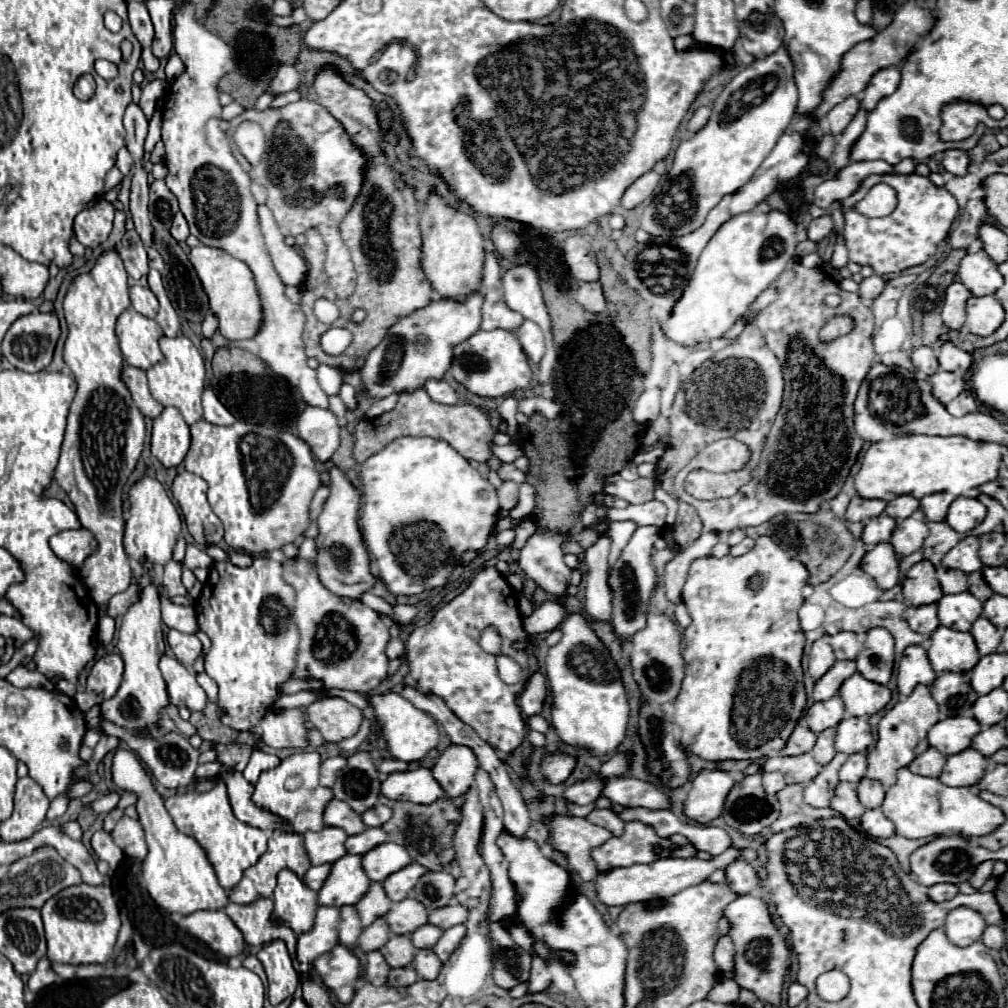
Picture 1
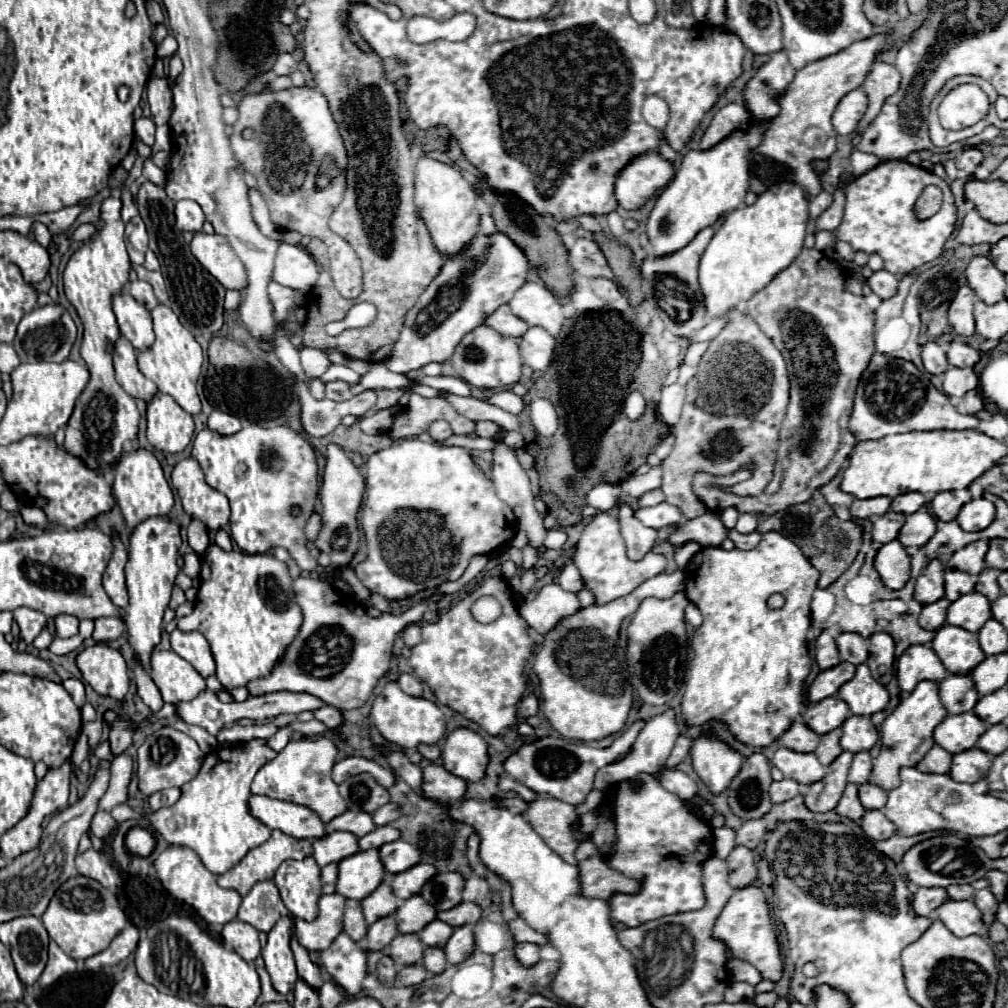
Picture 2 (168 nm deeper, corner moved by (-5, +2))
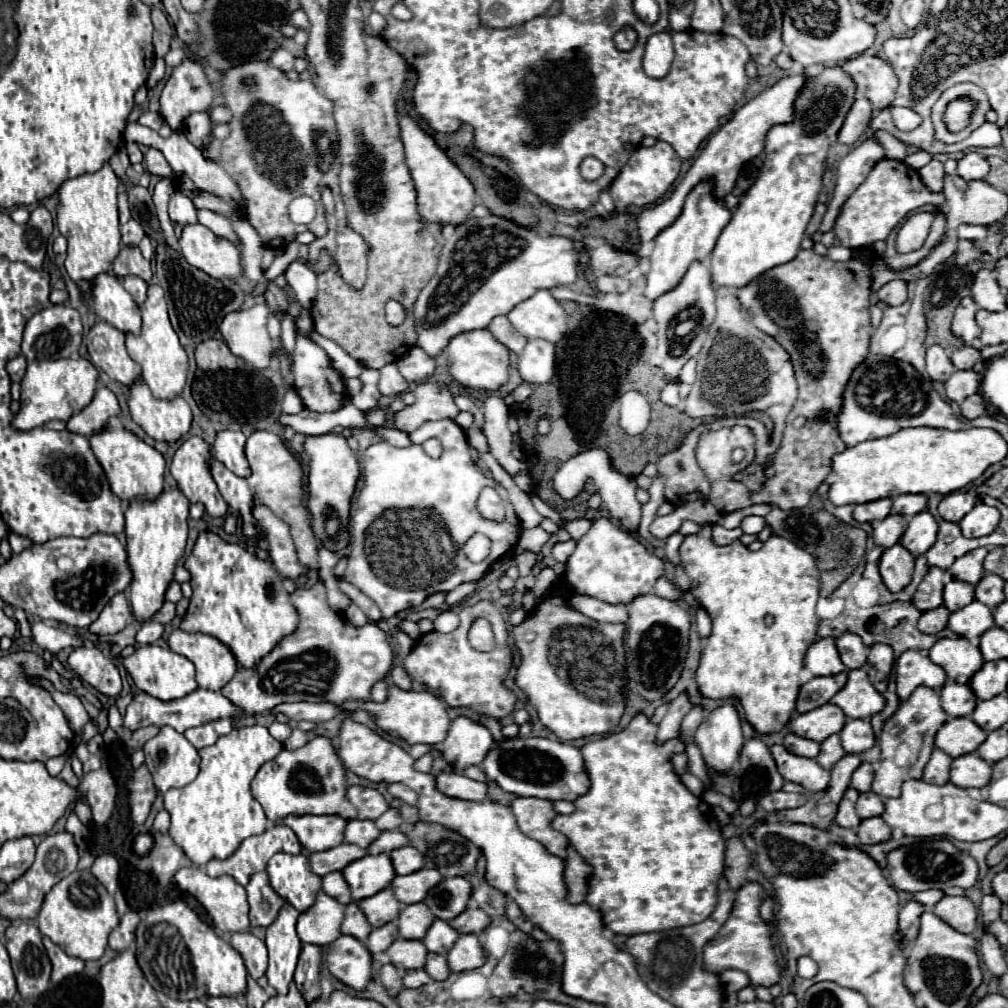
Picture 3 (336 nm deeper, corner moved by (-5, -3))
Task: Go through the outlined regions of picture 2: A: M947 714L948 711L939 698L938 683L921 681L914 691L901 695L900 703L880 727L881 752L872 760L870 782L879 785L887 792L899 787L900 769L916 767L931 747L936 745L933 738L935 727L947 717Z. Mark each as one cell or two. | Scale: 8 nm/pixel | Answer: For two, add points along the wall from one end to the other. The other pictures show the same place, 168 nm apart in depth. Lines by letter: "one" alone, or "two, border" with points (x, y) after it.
A: one

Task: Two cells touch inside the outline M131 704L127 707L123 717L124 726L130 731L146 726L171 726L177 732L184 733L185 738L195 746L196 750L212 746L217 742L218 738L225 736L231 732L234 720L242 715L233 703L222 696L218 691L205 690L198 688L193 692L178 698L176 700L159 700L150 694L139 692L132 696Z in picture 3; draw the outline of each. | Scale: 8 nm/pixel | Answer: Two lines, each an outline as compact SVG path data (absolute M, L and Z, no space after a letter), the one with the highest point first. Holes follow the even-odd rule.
M198 687L197 690L193 690L193 692L187 694L187 696L176 700L159 700L159 698L154 698L150 694L146 694L142 691L132 697L131 704L127 707L123 717L124 726L130 731L135 731L138 728L146 726L157 726L159 729L162 728L162 726L171 726L171 728L174 728L177 732L185 733L189 728L201 726L218 718L230 717L235 720L242 716L238 708L235 708L233 703L229 701L228 698L225 698L225 696L222 696L218 691L205 690Z
M218 718L201 726L187 729L184 735L198 751L206 748L206 746L212 746L217 742L218 738L229 734L233 725L234 718Z

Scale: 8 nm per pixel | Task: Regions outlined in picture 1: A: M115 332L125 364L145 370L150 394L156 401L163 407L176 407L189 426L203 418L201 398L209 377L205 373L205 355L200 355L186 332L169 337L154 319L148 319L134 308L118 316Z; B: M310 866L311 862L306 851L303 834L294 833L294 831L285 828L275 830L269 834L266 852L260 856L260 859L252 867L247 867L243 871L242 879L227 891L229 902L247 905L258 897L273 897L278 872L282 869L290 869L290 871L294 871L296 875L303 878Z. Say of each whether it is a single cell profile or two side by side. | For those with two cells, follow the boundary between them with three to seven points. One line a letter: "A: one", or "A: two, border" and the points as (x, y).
A: two, border (163, 334), (157, 341), (162, 357), (145, 370)
B: one

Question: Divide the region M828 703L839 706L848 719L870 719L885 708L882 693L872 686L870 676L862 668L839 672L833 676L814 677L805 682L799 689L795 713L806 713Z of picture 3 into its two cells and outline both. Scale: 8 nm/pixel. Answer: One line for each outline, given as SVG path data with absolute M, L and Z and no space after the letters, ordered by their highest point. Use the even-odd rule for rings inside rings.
M862 668L848 670L845 686L835 693L830 704L839 706L848 719L870 719L885 708L882 693L872 686L870 676Z
M848 671L833 676L814 677L799 689L795 713L806 713L830 703L835 693L843 689L848 680Z

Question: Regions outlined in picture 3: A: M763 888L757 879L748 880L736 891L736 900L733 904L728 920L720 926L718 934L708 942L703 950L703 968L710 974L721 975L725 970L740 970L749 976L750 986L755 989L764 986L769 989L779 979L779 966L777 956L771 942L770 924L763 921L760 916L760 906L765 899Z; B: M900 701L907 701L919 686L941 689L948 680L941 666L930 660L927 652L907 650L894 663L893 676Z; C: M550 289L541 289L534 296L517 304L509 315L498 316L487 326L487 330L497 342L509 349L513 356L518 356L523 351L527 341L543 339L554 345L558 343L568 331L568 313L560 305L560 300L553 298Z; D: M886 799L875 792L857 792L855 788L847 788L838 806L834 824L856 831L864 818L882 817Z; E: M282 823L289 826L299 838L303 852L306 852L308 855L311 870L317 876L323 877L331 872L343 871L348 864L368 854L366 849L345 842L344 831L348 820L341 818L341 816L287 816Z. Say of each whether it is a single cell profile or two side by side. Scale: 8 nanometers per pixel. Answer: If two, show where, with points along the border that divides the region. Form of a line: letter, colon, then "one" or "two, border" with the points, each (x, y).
A: one
B: one
C: two, border (508, 315), (508, 321), (528, 339)
D: two, border (859, 792), (854, 805), (856, 813), (861, 819)
E: two, border (344, 841), (329, 849), (312, 851), (307, 854)

